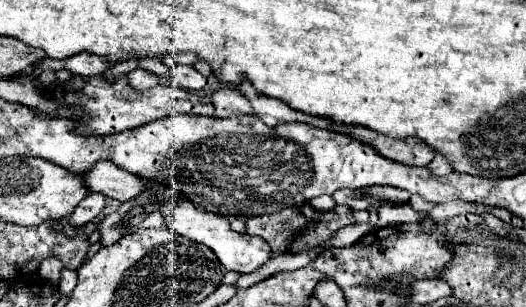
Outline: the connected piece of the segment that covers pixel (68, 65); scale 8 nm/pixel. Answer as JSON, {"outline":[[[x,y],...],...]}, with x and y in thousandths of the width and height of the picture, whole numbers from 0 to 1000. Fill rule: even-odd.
{"outline":[[[141,176],[133,189],[122,195],[122,221],[137,241],[152,241],[152,248],[190,248],[198,241],[205,221],[217,215],[217,195],[202,189],[202,182],[186,182],[186,176]]]}

